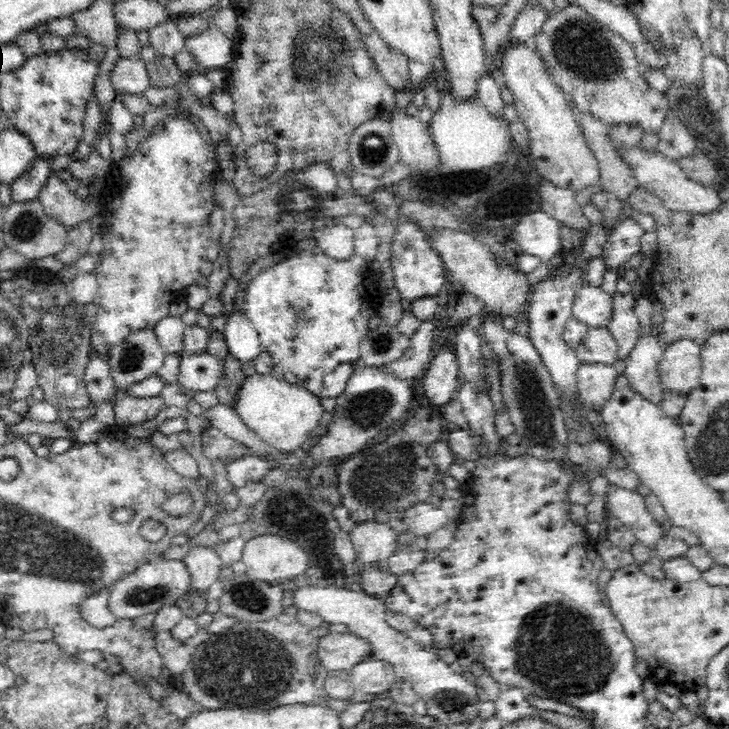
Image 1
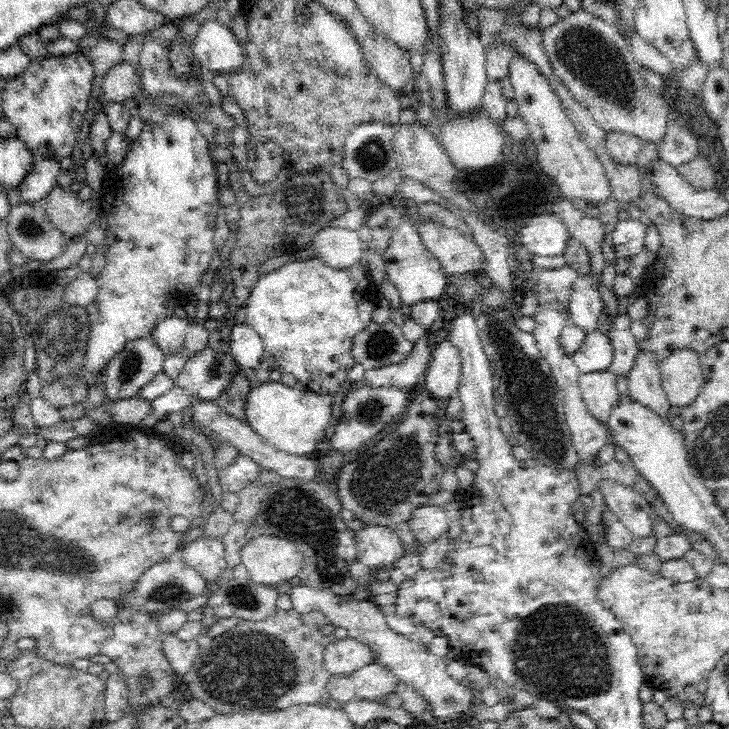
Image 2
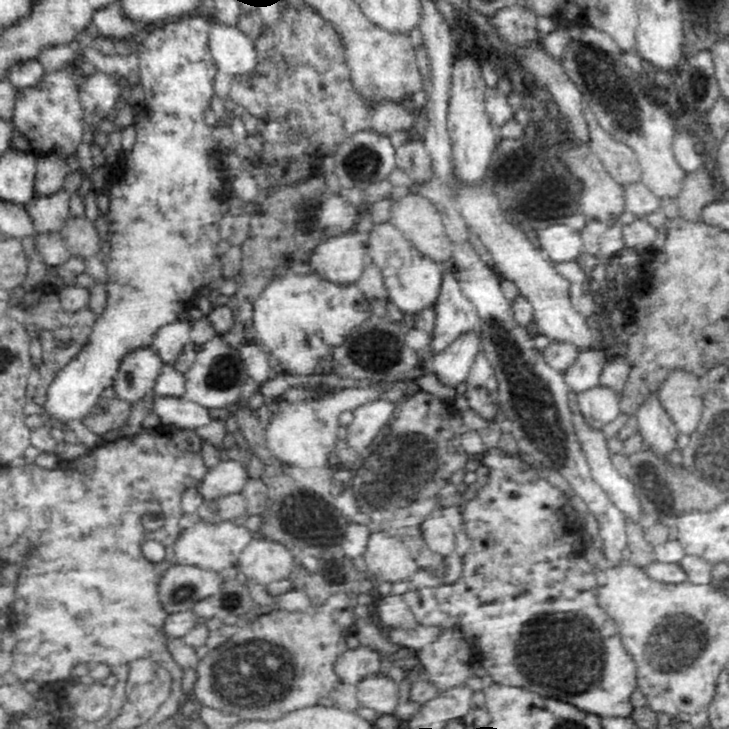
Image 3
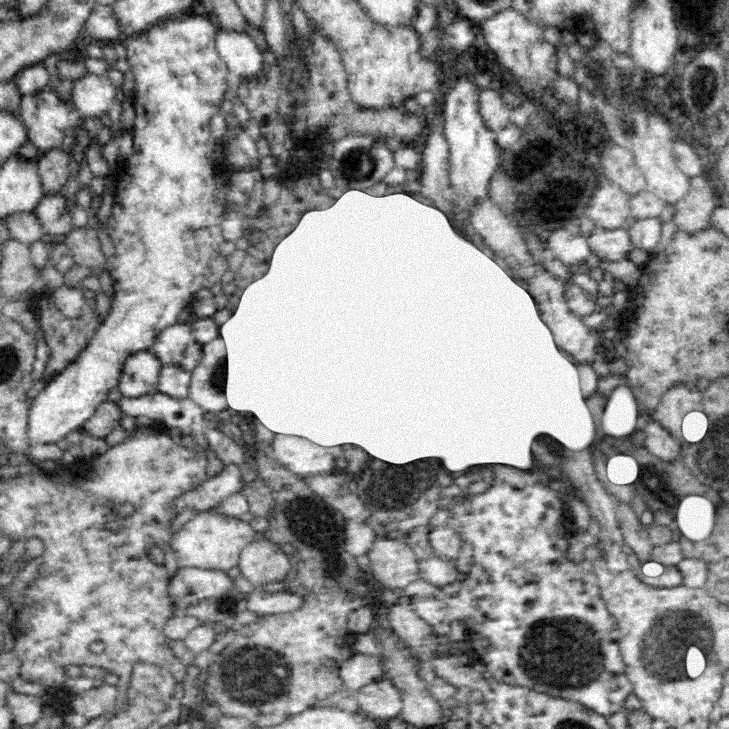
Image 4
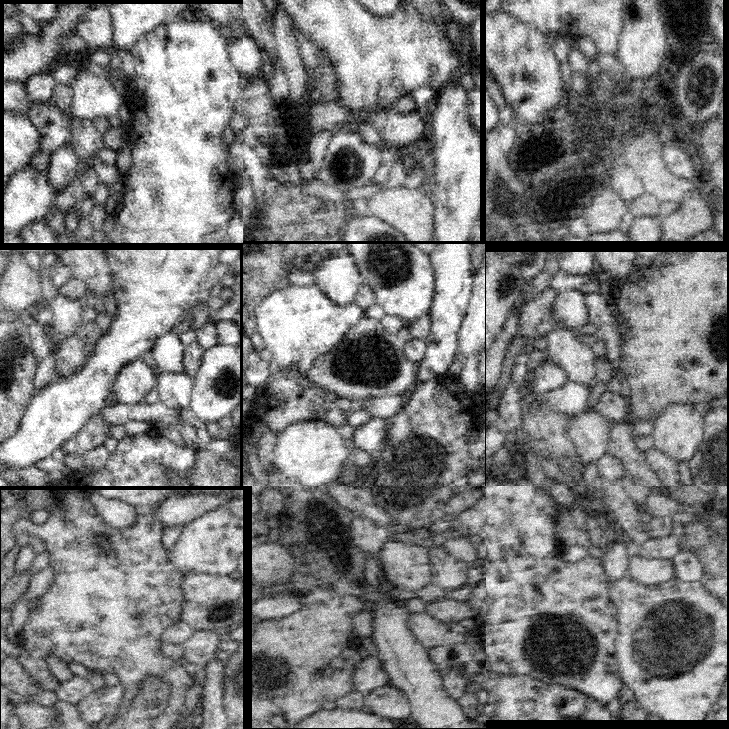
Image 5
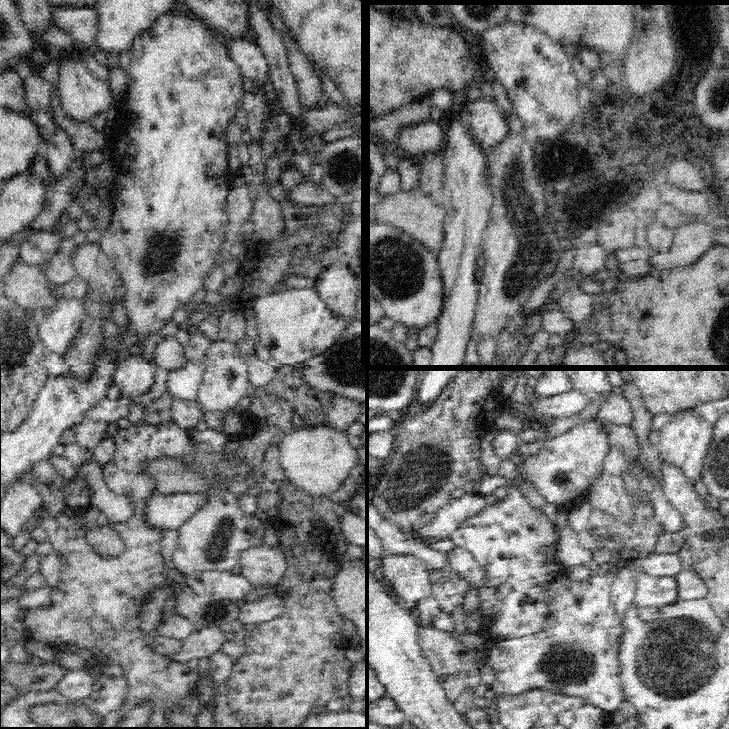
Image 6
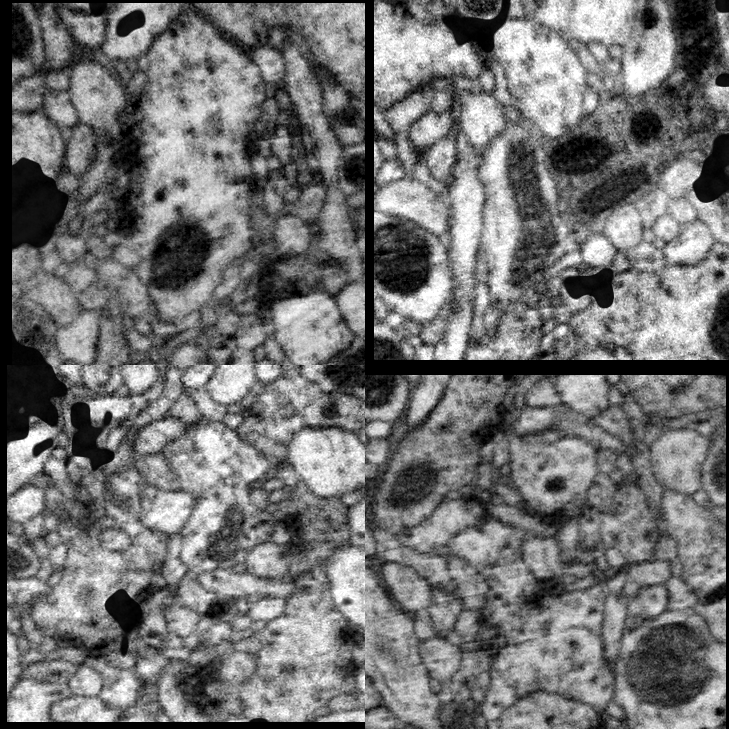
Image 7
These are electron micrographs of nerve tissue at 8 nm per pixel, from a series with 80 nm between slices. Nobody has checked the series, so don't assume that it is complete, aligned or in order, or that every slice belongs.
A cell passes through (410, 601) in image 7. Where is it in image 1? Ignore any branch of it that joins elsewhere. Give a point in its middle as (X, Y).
(374, 542)

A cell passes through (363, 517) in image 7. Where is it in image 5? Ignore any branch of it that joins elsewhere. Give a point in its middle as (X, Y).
(368, 537)

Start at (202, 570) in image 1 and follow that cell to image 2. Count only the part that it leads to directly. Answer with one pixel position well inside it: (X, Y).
(207, 555)

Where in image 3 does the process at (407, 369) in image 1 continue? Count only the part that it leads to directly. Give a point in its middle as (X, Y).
(303, 434)

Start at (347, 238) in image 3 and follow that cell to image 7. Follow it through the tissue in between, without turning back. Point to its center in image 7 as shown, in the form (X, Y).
(357, 302)

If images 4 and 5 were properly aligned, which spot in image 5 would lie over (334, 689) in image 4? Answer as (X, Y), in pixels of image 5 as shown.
(342, 688)

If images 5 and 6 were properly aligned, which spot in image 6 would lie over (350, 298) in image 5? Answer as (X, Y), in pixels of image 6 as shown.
(348, 297)

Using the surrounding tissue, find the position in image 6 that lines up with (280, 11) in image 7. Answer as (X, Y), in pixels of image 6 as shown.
(265, 9)

